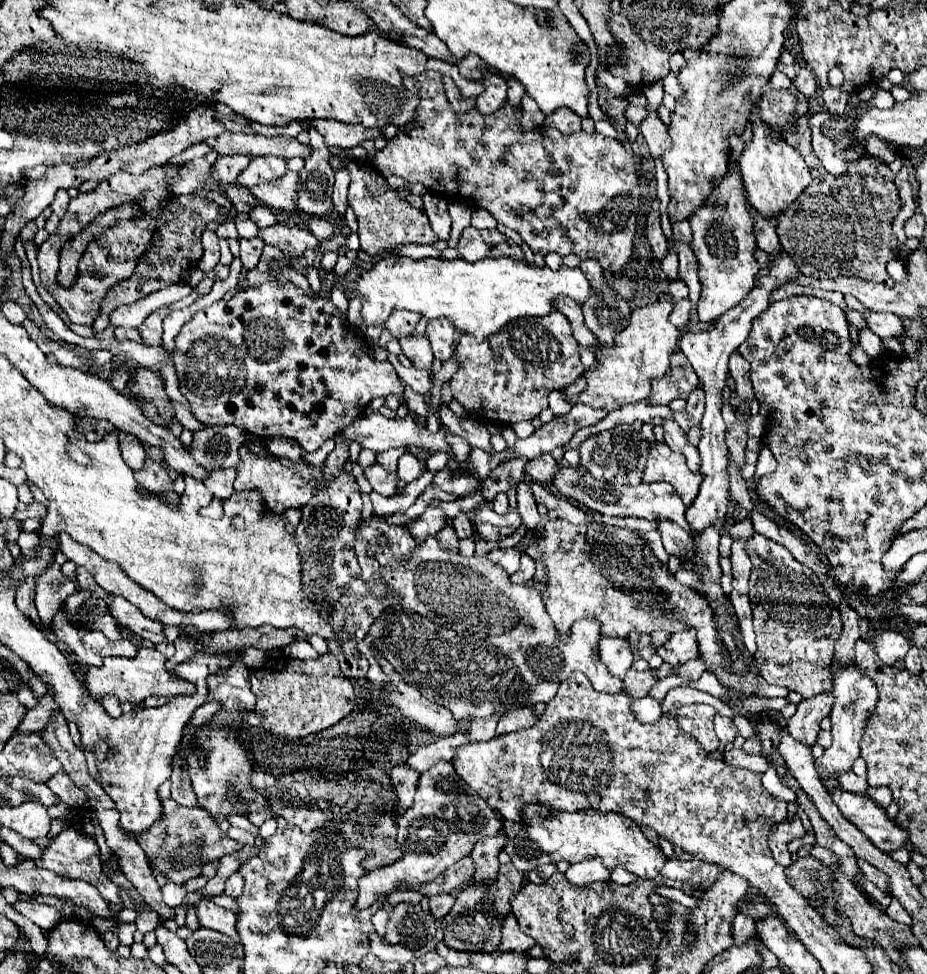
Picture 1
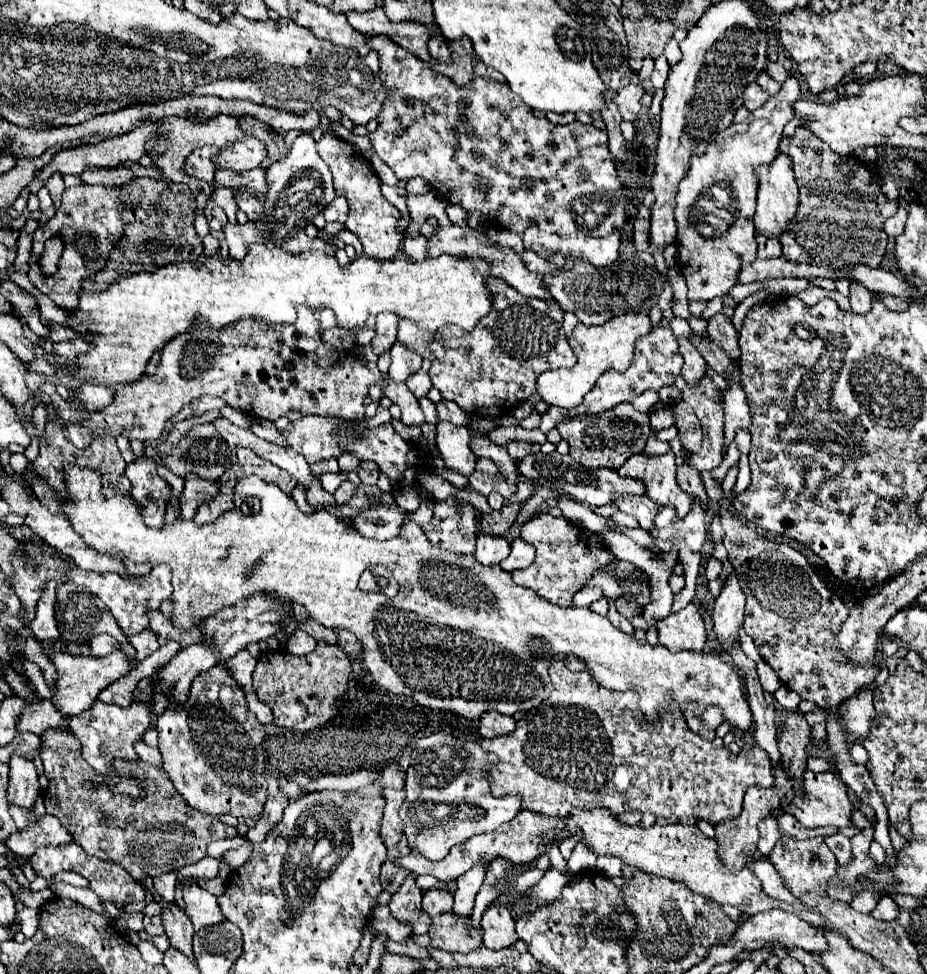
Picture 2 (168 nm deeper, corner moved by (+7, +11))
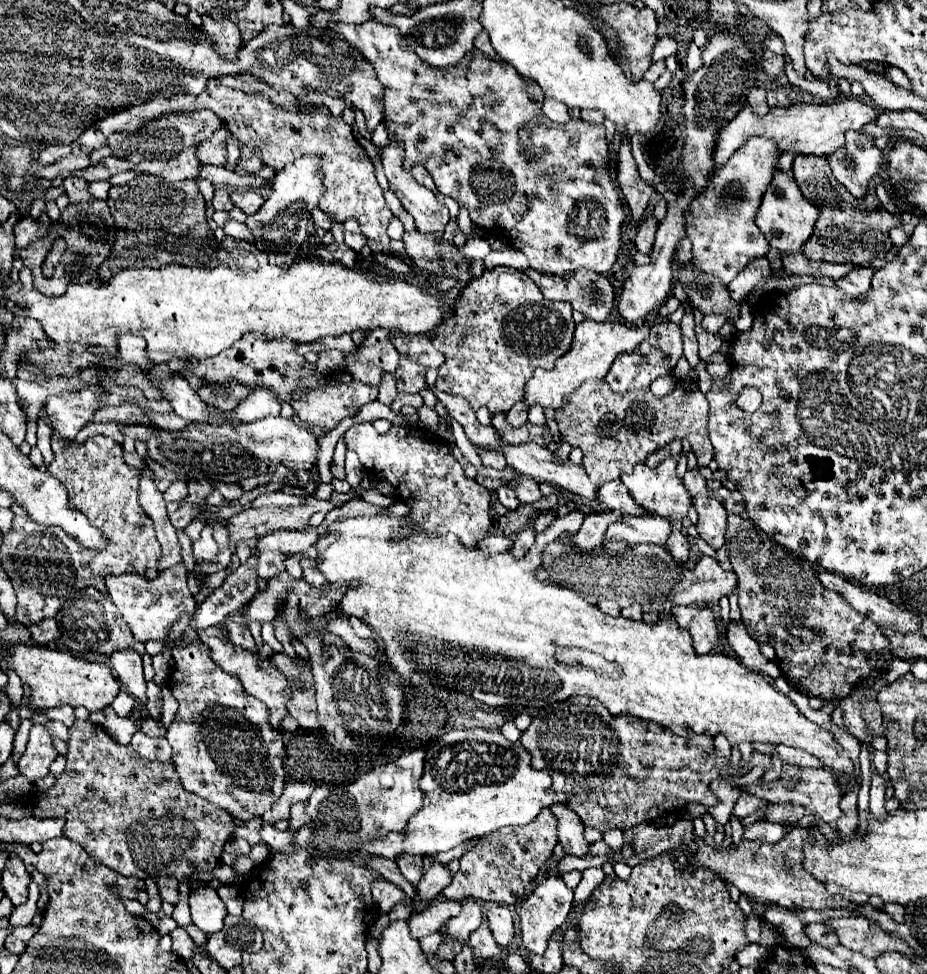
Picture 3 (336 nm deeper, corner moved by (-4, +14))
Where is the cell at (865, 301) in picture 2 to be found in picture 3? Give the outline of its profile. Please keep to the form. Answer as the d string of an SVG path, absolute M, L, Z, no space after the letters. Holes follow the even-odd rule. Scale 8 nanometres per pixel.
M868 266L868 268L858 268L854 272L850 272L846 278L842 280L836 280L836 284L852 298L860 298L868 292L870 288L870 280L872 280L872 274L874 270Z

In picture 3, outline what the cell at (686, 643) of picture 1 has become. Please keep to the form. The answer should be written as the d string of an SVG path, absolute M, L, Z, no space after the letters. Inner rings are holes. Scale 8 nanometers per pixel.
M674 606L672 616L680 624L680 628L686 628L690 632L698 654L708 654L716 646L718 630L714 614L708 606Z

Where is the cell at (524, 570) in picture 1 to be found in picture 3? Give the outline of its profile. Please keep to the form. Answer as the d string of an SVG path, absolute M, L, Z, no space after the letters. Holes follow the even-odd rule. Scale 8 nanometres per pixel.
M524 530L514 538L514 546L512 546L512 556L514 558L524 558L528 554L528 550L534 546L536 538L532 530Z

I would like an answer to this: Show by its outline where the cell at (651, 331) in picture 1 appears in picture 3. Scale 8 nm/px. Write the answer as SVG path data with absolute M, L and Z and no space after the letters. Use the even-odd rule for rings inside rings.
M584 320L576 324L572 348L556 360L556 366L548 372L544 368L536 368L534 376L526 384L526 398L524 402L530 404L542 404L552 406L552 408L564 408L568 402L568 396L574 394L586 380L604 380L608 374L614 358L622 352L634 352L640 346L640 340L650 336L650 326L628 326L624 322L594 322L594 320Z

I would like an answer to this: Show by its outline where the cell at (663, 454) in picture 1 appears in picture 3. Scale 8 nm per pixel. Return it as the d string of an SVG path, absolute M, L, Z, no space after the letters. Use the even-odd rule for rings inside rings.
M670 456L666 460L662 460L658 466L650 468L646 462L640 462L634 466L632 472L622 474L620 480L624 482L624 486L628 488L628 492L632 492L632 498L642 504L644 508L648 508L650 514L658 514L664 516L668 520L672 520L672 536L668 538L668 550L674 556L674 560L678 564L684 564L688 560L688 542L682 536L682 518L688 516L688 510L692 506L692 498L684 486L684 480L676 474L676 466L678 466L678 458Z

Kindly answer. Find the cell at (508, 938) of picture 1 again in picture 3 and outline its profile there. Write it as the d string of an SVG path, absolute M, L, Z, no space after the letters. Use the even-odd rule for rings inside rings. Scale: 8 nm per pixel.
M492 904L486 908L486 922L498 942L498 946L506 948L508 944L514 942L514 920L512 920L512 912L506 906L500 904Z

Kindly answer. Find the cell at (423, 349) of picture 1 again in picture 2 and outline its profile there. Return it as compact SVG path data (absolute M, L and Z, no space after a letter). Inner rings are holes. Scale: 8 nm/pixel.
M395 343L391 347L391 367L389 367L389 379L393 383L405 383L409 375L413 375L421 367L421 357L411 353L401 343Z

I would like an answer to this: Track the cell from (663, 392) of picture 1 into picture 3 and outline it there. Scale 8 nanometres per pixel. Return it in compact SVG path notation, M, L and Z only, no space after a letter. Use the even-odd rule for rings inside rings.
M666 320L666 322L660 322L660 324L654 324L650 328L650 336L640 344L638 352L630 352L630 354L620 354L608 376L604 378L604 382L610 386L612 392L616 394L626 394L626 392L632 392L632 390L648 390L650 382L656 380L658 376L664 376L664 374L672 374L678 360L682 358L684 350L682 350L682 334L680 334L680 326Z

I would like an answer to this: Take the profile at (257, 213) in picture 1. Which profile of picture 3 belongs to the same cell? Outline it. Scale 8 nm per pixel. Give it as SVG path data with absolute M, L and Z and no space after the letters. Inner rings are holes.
M232 192L232 202L246 214L254 214L264 204L264 198L256 192Z

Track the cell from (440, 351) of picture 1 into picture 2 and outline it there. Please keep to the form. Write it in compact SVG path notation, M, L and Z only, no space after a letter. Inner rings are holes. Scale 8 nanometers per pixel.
M401 319L397 323L397 341L405 347L409 347L409 351L415 351L424 359L443 359L445 357L444 347L436 341L431 341L431 335L421 331L415 323L411 323L409 319Z

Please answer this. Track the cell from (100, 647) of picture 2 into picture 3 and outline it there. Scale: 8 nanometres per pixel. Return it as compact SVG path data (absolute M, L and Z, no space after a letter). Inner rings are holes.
M122 648L110 656L110 662L112 662L112 670L118 682L124 684L124 688L144 704L146 702L146 680L142 674L140 654L134 648Z

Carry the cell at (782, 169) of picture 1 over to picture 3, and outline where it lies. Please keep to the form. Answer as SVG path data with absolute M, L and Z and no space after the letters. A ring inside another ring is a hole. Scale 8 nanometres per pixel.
M778 170L764 194L762 206L756 216L756 226L764 232L768 244L772 248L780 250L782 254L790 254L790 252L798 252L800 246L810 238L818 216L820 216L818 206L814 206L810 200L806 200L802 196L802 192L800 192L796 180L790 176L790 172Z

